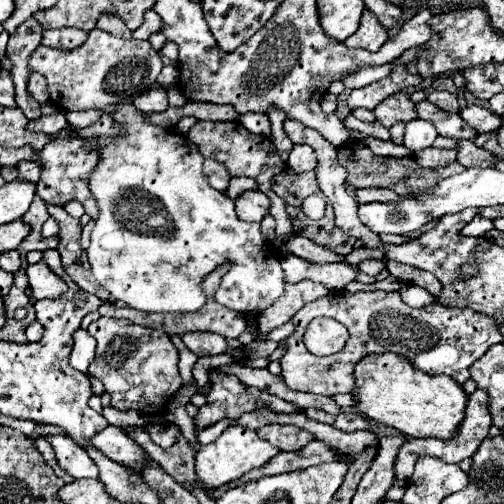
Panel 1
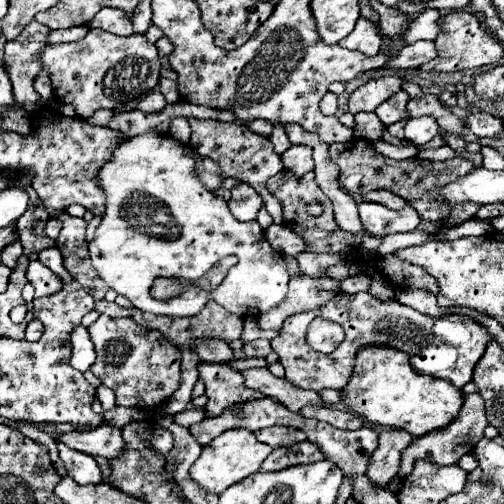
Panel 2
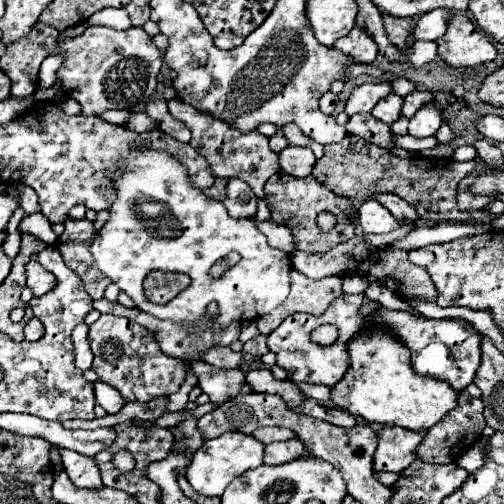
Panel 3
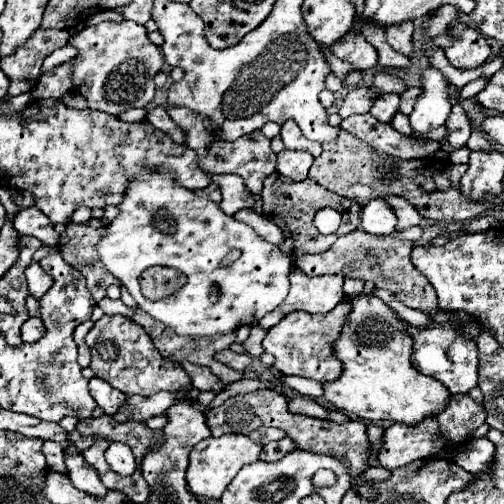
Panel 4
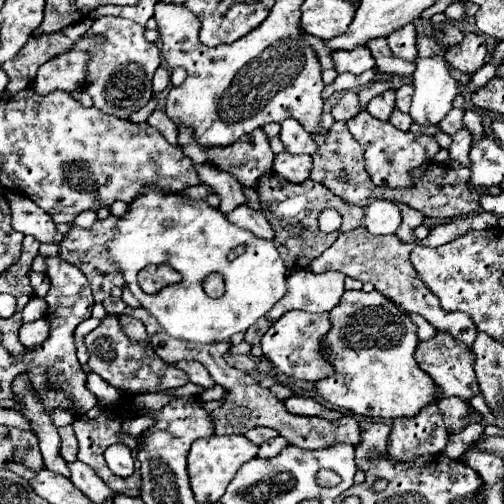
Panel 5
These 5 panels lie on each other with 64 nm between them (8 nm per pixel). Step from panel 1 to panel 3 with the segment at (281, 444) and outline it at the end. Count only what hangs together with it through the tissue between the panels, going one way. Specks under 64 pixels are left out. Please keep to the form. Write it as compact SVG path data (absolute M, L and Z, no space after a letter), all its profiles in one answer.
M258 428L256 432L252 432L252 436L256 440L260 440L262 444L270 444L270 442L282 442L292 438L294 434L288 428Z

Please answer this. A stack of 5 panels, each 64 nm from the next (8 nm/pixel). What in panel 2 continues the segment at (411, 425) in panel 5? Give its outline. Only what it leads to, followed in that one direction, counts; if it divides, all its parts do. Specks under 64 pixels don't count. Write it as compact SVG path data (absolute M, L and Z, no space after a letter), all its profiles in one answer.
M382 430L368 466L368 478L378 486L386 486L398 474L402 450L406 450L412 440L414 436L408 436L404 430Z

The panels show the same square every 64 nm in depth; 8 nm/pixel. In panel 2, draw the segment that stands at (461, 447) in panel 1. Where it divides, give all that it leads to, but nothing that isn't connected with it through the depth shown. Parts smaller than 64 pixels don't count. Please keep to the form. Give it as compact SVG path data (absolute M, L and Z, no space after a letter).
M464 394L464 404L456 416L456 420L452 420L452 424L444 426L442 430L436 432L428 432L428 436L420 436L416 438L404 452L404 460L400 466L400 478L408 476L412 472L412 464L414 460L430 460L436 462L440 466L450 466L456 464L464 454L472 452L474 446L480 442L480 438L484 436L484 428L488 426L486 422L486 414L484 414L484 400L480 398L480 394Z

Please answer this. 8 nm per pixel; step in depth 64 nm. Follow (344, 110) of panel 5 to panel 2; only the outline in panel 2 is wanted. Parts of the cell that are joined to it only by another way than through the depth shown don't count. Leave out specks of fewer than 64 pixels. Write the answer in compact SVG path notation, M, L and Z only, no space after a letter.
M386 76L386 78L366 82L366 86L360 86L352 92L352 96L348 100L348 112L350 114L356 114L360 110L372 112L378 104L382 104L394 92L398 92L400 84L402 84L402 80L398 76Z

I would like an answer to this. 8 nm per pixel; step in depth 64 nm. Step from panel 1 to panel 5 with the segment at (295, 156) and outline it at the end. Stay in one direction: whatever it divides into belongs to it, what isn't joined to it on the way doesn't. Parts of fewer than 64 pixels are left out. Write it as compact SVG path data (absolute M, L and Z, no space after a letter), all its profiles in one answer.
M280 152L274 156L274 166L272 170L286 178L288 182L300 184L308 178L312 168L312 158L308 154L290 154L290 152Z

